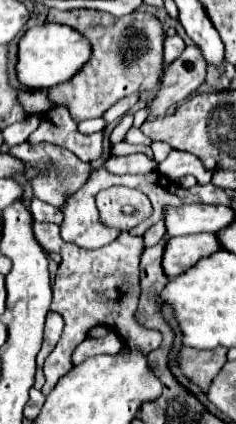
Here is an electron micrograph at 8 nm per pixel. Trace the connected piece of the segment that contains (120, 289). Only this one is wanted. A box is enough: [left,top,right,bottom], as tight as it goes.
[33,221,161,395]

